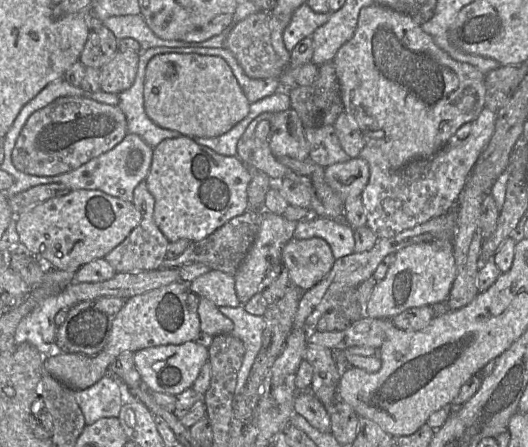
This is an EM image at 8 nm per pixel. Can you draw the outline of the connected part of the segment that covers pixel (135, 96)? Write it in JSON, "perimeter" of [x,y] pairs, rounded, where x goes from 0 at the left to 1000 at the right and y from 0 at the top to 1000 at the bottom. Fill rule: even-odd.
{"perimeter":[[[297,105],[265,114],[256,181],[242,201],[225,210],[222,239],[239,262],[242,300],[263,304],[290,333],[309,313],[335,309],[343,300],[294,280],[275,253],[271,199],[278,143],[295,123],[328,119],[328,114],[343,121],[341,114],[352,112],[356,107]]]}

